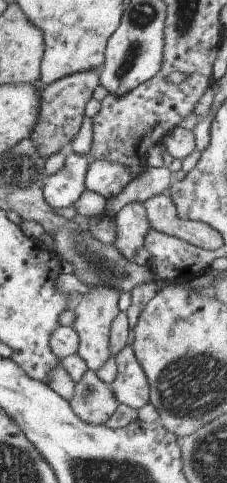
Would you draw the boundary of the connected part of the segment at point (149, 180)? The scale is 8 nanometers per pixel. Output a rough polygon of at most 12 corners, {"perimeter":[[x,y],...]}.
{"perimeter":[[148,166],[106,199],[102,214],[114,218],[125,205],[168,192],[170,172]]}

